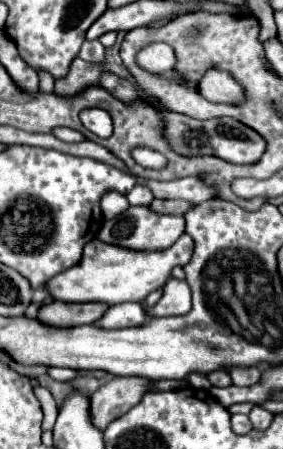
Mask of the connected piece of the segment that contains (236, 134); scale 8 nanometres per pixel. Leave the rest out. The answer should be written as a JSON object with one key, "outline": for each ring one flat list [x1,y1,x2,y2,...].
{"outline":[[165,112,165,134,173,146,173,150,177,150,179,154,193,154,193,156,203,156,203,154,211,154,211,156,219,156,227,162,233,164,255,164,261,160,267,142,263,140,261,134,257,134,253,128,241,124,235,118,209,118,209,120,197,120,197,118,189,118,185,114,177,114,177,112]]}

